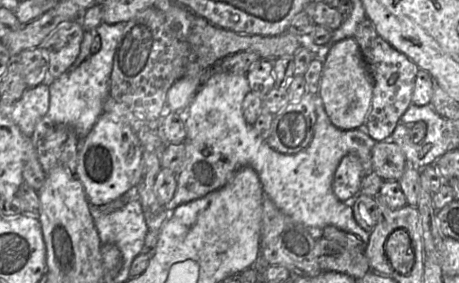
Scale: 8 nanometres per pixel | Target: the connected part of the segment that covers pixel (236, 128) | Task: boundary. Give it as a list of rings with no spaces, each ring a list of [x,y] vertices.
[[[220,70],[202,74],[202,86],[188,106],[186,113],[187,135],[184,140],[186,159],[183,168],[177,174],[177,188],[173,198],[164,205],[174,211],[181,204],[199,199],[208,193],[223,187],[241,167],[252,167],[260,179],[264,195],[270,198],[276,207],[294,221],[306,228],[323,229],[334,226],[342,231],[357,235],[366,245],[370,233],[364,230],[354,219],[352,205],[340,201],[333,192],[333,179],[341,159],[353,153],[361,160],[365,173],[372,173],[372,148],[376,143],[366,132],[365,122],[358,129],[341,130],[329,120],[319,94],[314,95],[316,108],[315,131],[310,144],[296,154],[284,154],[274,150],[257,134],[253,125],[248,124],[243,116],[242,103],[251,90],[245,74],[227,74]]]

